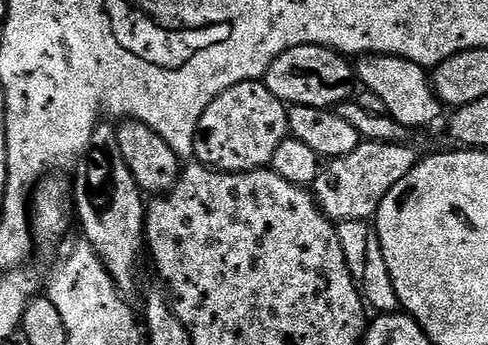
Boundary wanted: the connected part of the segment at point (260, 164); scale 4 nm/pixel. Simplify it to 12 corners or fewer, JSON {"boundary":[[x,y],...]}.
{"boundary":[[250,80],[201,114],[194,159],[217,172],[268,167],[288,105]]}

